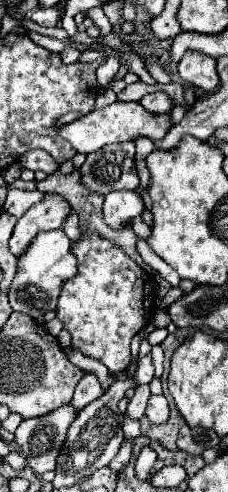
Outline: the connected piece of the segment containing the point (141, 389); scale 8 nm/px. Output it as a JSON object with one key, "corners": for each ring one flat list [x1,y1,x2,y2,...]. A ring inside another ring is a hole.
{"corners":[[138,385,134,397,132,397,130,403,128,403,126,415,132,417,132,419,140,419,140,417,144,415,144,411,146,411,148,399,150,399,150,389,148,389,148,385]]}

